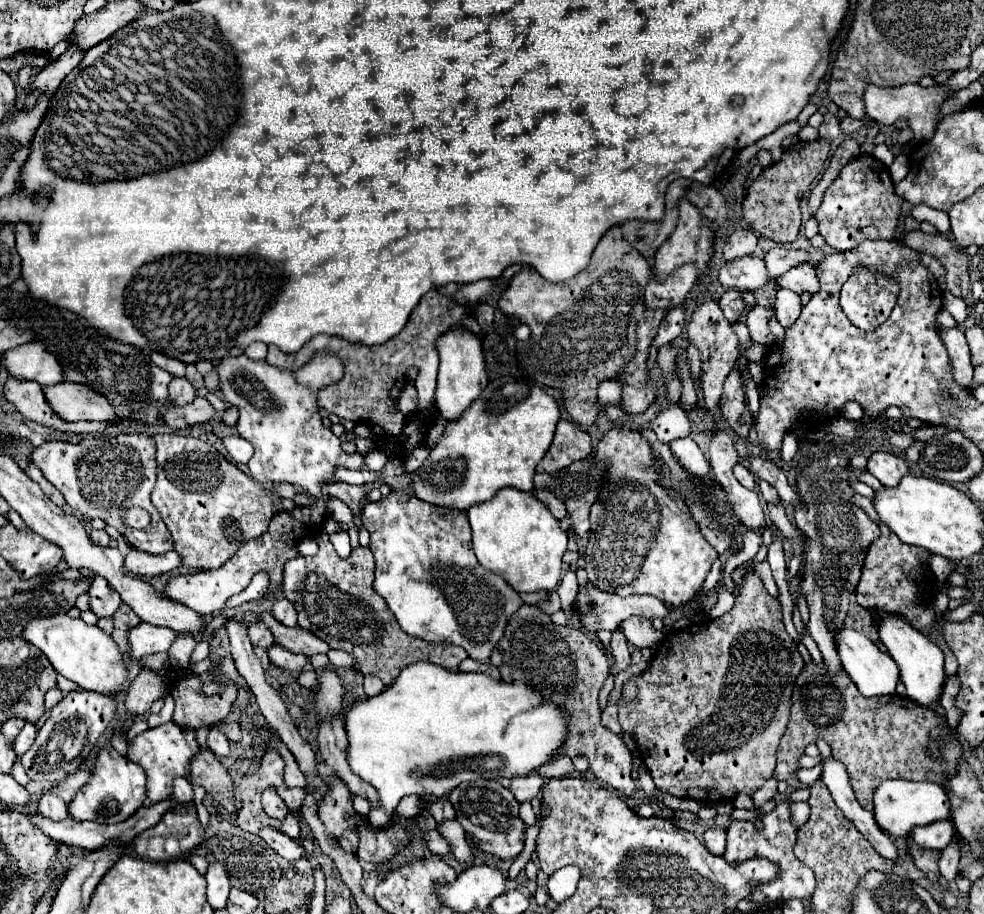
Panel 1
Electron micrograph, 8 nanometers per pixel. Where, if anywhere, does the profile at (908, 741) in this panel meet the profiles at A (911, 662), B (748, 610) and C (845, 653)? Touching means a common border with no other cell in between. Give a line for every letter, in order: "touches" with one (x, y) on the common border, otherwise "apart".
A: touches (917, 703)
B: touches (788, 719)
C: touches (858, 688)

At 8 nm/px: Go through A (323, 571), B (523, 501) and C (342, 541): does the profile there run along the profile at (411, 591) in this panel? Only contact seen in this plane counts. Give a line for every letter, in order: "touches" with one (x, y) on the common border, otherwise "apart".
A: touches (396, 618)
B: touches (480, 562)
C: apart

